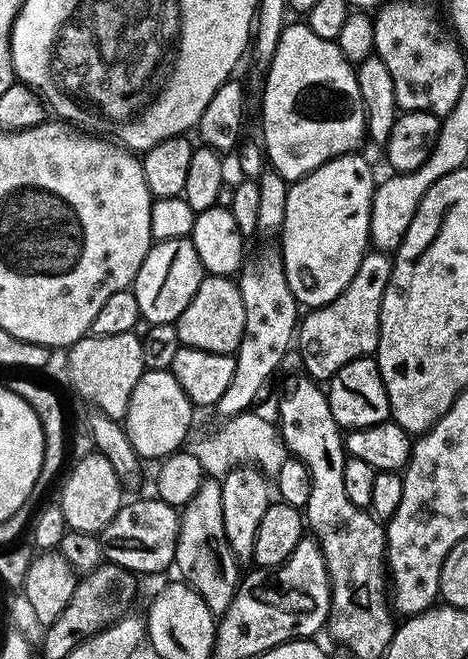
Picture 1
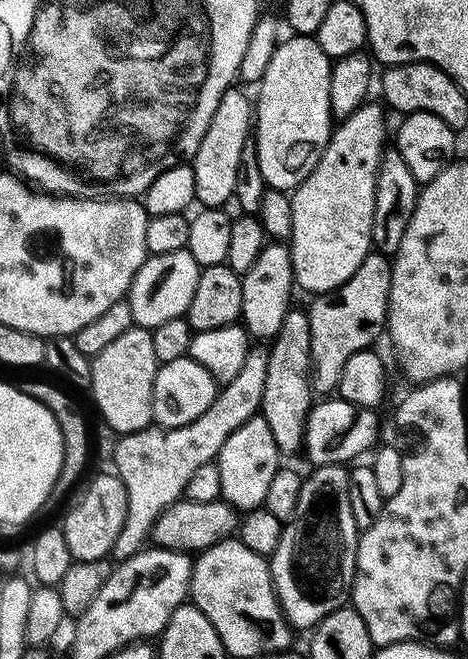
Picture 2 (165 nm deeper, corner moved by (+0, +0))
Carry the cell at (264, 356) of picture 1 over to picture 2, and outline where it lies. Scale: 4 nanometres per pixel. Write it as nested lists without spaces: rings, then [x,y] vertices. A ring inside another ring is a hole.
[[[253,350],[242,365],[238,378],[219,389],[214,406],[210,406],[210,410],[206,410],[206,414],[202,414],[198,422],[181,428],[153,426],[138,434],[119,437],[114,472],[126,486],[128,513],[126,526],[116,539],[114,556],[117,561],[129,560],[144,551],[151,541],[158,518],[162,518],[162,514],[166,514],[170,506],[185,499],[190,478],[194,478],[194,474],[198,474],[202,466],[217,463],[219,452],[230,436],[251,419],[261,415],[266,394],[267,369],[268,352]]]

